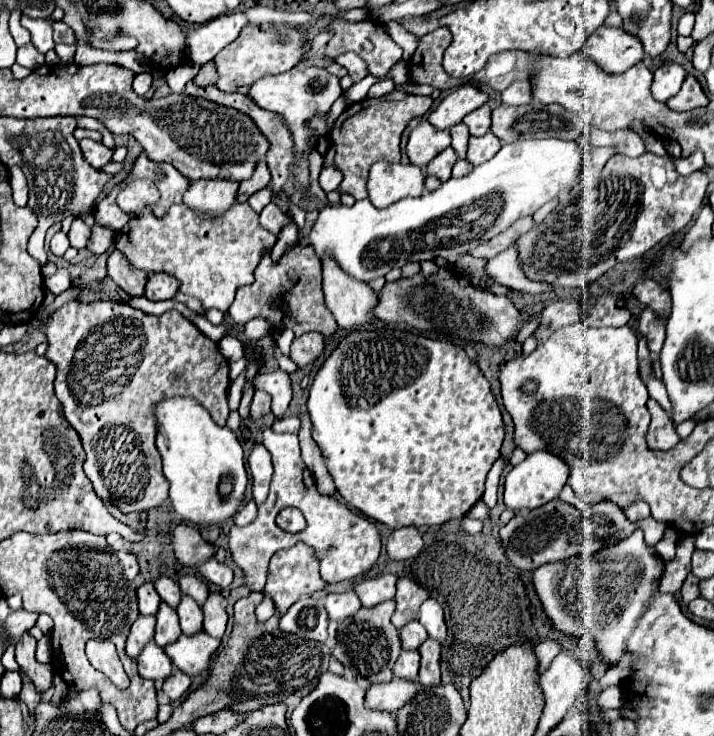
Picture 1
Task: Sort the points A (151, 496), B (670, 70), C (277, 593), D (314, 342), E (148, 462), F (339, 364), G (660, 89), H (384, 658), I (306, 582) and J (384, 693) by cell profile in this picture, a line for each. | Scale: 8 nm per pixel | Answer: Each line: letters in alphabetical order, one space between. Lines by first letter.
A E
B G
C I
D
F
H
J

